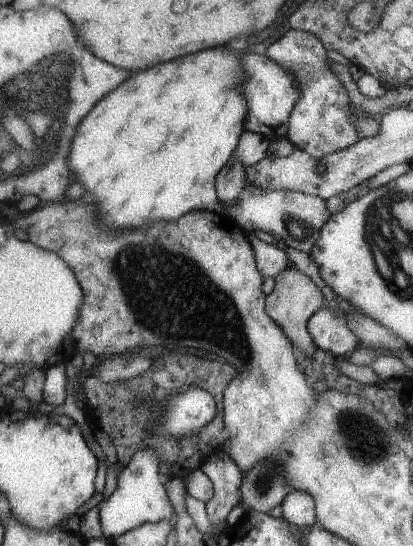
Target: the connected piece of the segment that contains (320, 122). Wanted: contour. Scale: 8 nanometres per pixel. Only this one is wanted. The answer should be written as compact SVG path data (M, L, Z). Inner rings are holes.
M288 30L278 42L266 48L266 56L283 66L295 78L299 97L287 118L284 138L295 147L318 158L346 148L359 139L351 123L351 104L342 83L329 70L326 49L320 39L308 31Z

